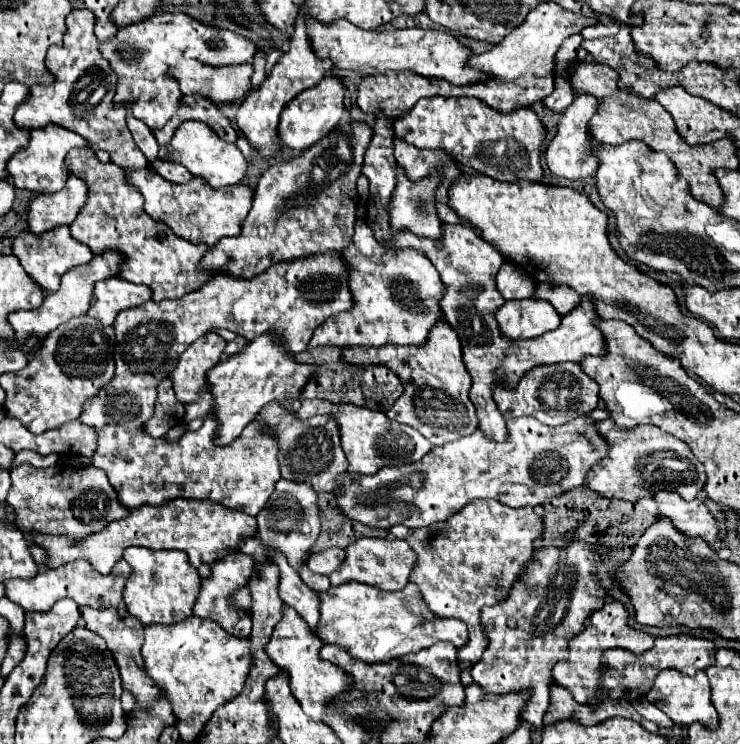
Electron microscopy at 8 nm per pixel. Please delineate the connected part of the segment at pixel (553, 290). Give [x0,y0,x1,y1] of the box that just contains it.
[534,284,580,316]

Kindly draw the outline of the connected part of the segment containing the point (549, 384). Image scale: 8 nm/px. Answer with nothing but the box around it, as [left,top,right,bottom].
[494,362,600,426]

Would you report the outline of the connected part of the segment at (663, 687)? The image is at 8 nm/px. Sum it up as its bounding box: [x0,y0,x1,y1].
[646,670,718,728]

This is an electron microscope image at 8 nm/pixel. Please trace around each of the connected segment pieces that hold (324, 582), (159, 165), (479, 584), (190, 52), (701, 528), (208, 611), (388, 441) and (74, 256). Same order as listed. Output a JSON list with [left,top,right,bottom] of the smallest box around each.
[[300,566,331,592],[150,160,192,182],[406,500,542,668],[100,12,256,130],[656,492,720,544],[194,552,256,638],[298,400,432,480],[12,226,92,292]]

